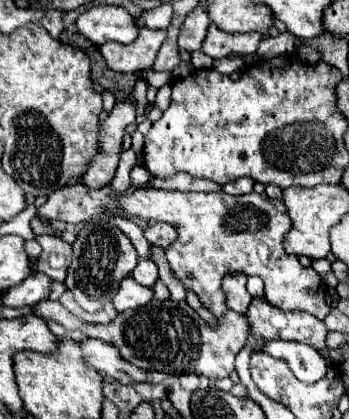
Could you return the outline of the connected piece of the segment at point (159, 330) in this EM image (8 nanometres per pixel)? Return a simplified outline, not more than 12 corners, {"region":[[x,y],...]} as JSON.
{"region":[[60,302],[32,314],[114,344],[144,370],[226,378],[246,316],[208,328],[186,302],[86,326]]}

